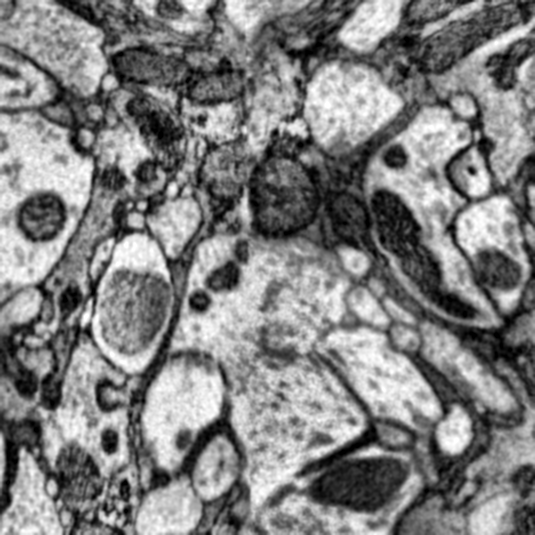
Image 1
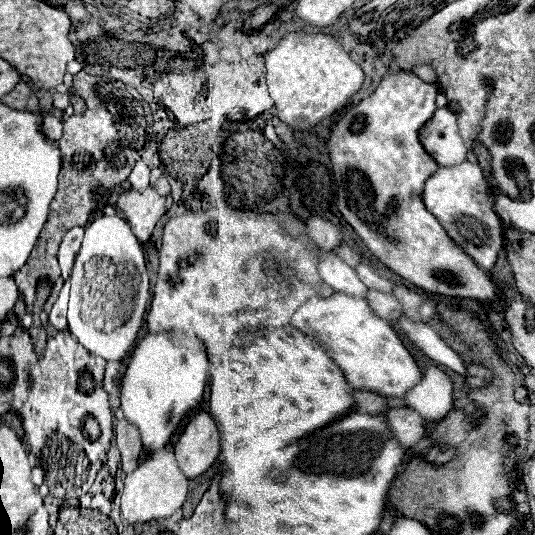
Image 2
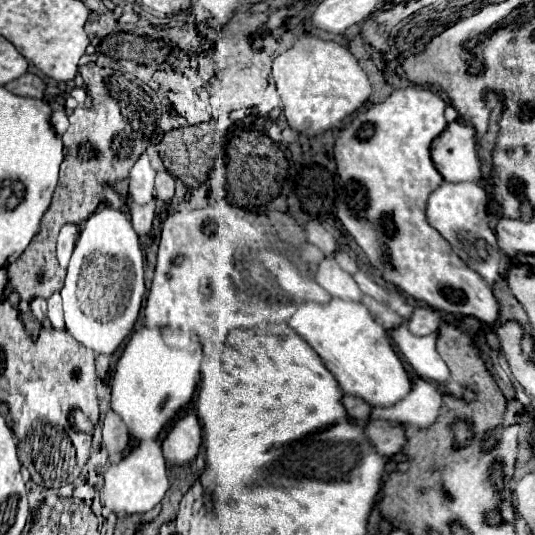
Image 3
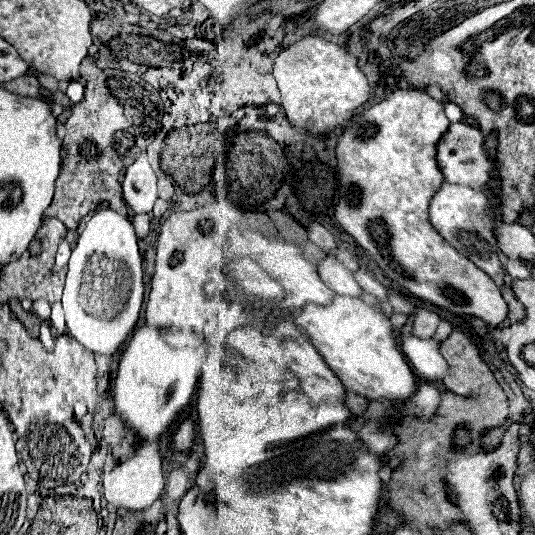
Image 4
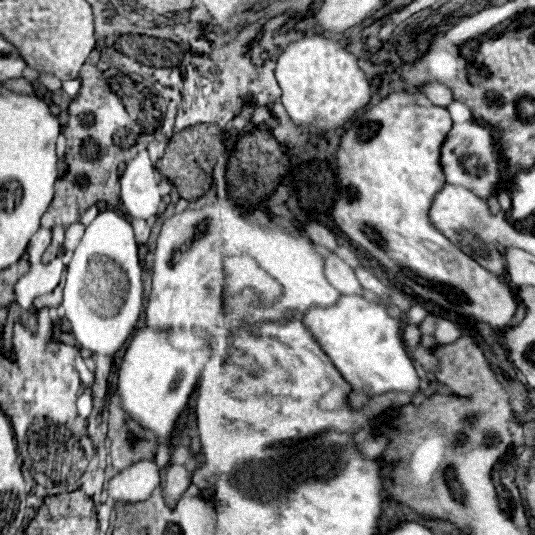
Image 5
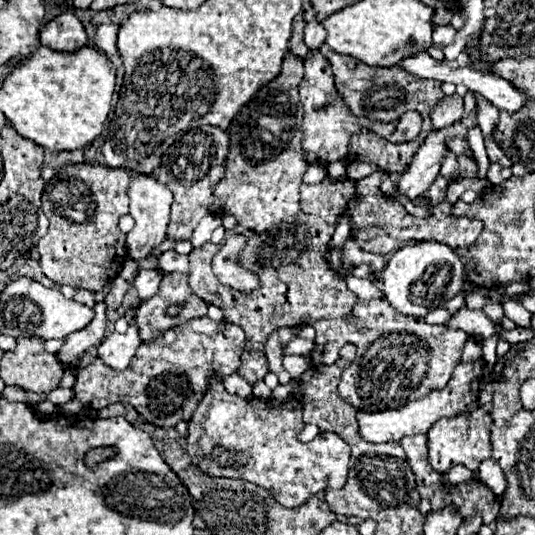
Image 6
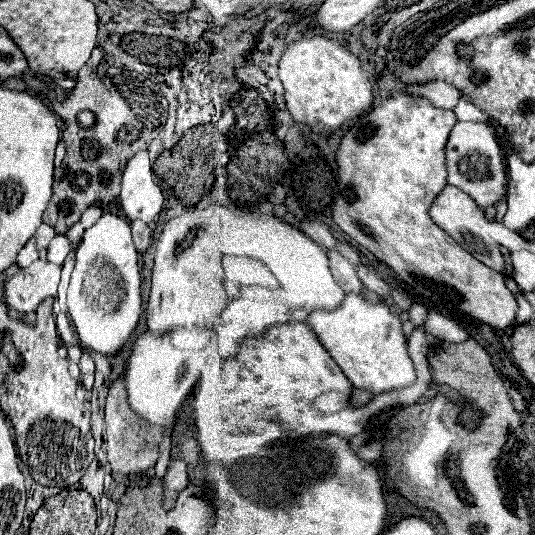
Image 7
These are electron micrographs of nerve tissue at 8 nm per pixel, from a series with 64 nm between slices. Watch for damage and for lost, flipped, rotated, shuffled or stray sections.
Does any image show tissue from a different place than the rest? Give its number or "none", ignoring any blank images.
6

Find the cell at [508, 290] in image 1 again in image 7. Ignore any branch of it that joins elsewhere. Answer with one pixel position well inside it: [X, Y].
[457, 214]

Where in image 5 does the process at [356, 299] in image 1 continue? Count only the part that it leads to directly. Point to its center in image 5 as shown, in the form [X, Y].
[341, 275]

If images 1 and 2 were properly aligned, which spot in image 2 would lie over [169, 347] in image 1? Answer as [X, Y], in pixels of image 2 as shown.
[146, 329]

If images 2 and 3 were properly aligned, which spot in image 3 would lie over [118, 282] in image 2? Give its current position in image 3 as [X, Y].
[115, 275]

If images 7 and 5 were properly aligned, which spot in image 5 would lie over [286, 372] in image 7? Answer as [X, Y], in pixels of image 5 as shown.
[286, 372]

